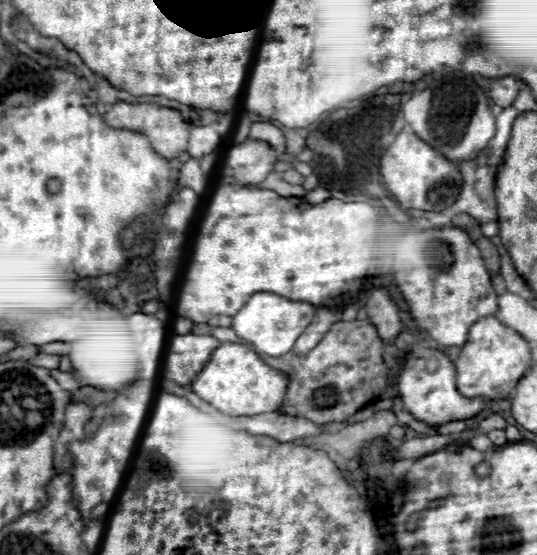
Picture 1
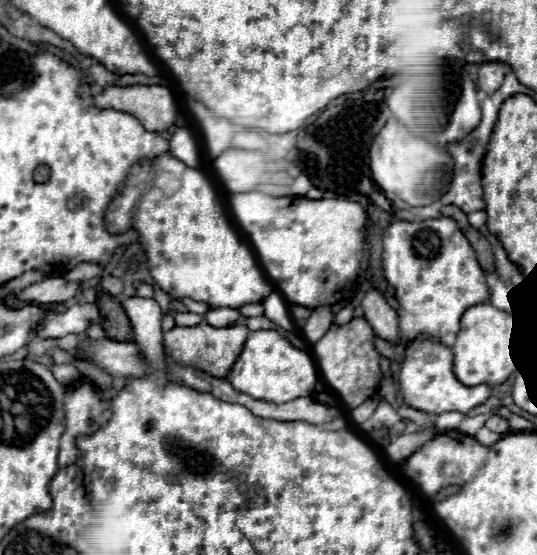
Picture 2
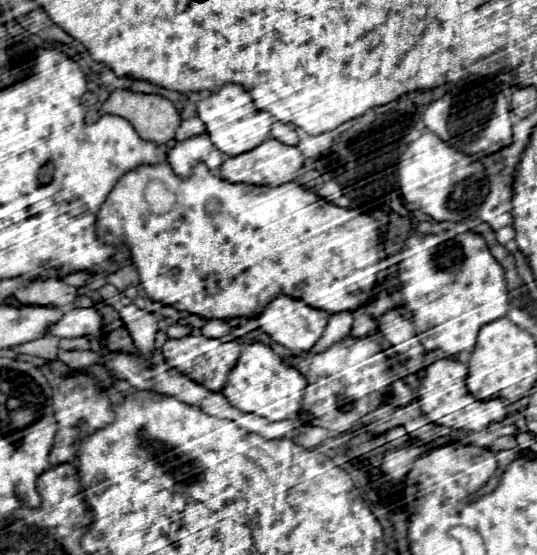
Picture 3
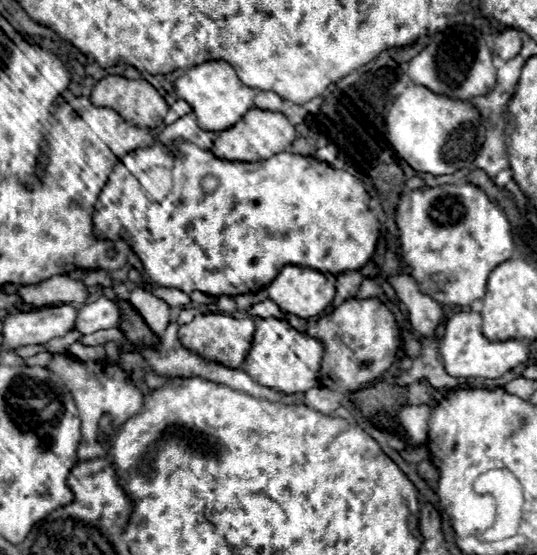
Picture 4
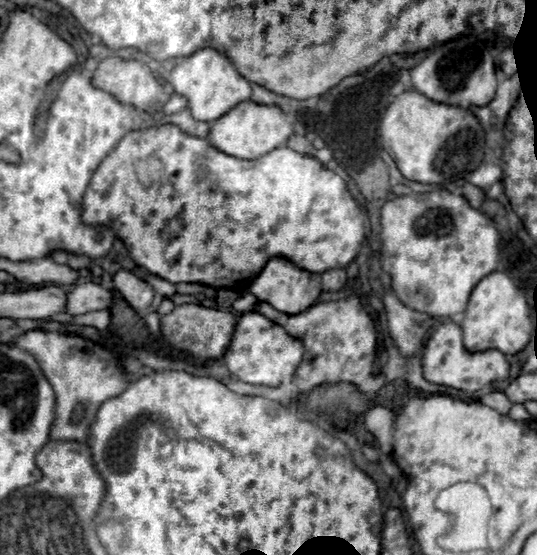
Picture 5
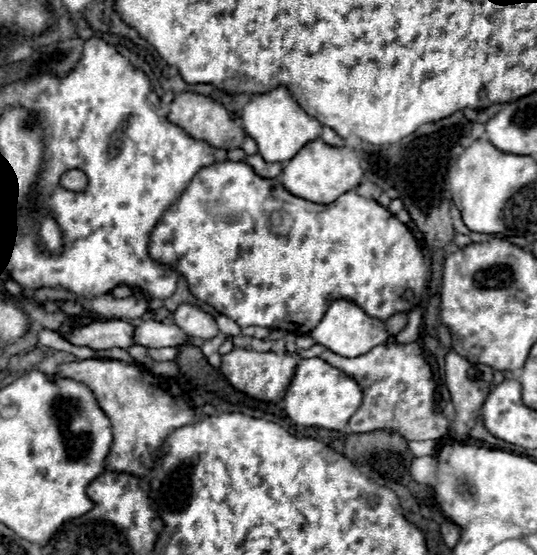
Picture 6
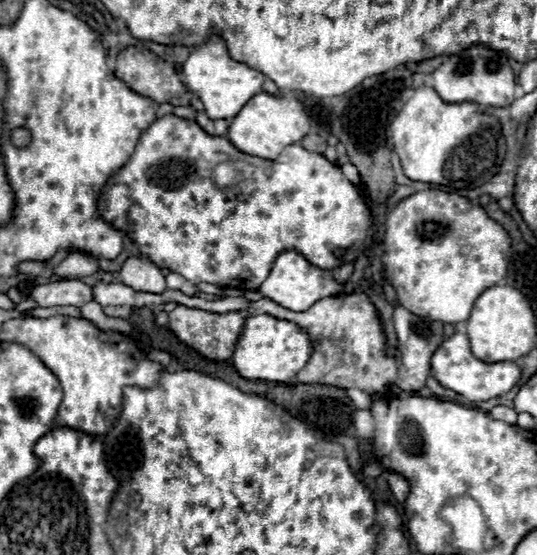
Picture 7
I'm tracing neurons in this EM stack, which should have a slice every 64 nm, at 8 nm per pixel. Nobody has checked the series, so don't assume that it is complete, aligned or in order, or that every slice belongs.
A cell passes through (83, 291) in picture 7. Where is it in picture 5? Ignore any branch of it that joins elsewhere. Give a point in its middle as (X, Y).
(39, 305)

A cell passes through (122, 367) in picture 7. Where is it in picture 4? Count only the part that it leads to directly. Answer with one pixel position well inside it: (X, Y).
(99, 389)

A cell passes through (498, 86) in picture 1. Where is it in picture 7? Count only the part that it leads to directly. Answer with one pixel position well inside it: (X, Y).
(535, 72)

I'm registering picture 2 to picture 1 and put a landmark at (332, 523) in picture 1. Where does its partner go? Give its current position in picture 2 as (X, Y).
(370, 502)

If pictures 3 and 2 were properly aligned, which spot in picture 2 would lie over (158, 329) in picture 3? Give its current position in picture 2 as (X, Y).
(165, 320)

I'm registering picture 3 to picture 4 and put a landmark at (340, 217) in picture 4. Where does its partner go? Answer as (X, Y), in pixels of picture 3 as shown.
(339, 254)

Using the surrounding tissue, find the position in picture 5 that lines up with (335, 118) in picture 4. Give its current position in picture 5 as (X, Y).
(331, 118)

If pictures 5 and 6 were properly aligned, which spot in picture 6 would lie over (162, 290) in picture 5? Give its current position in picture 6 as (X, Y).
(223, 329)

